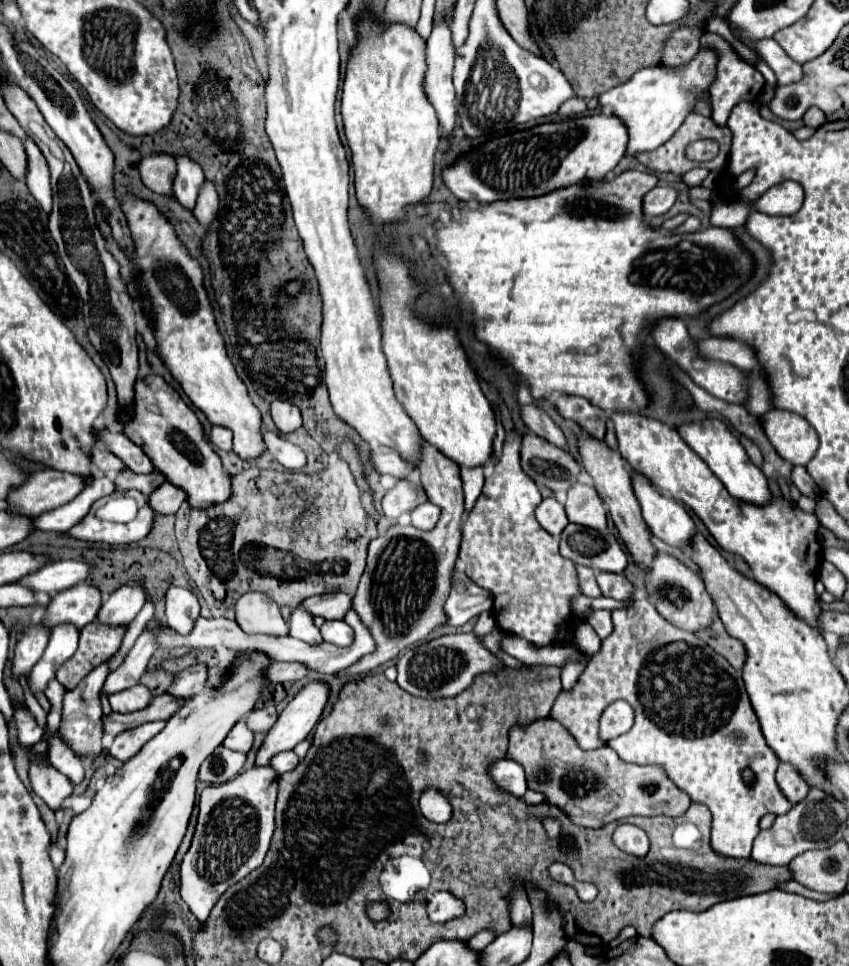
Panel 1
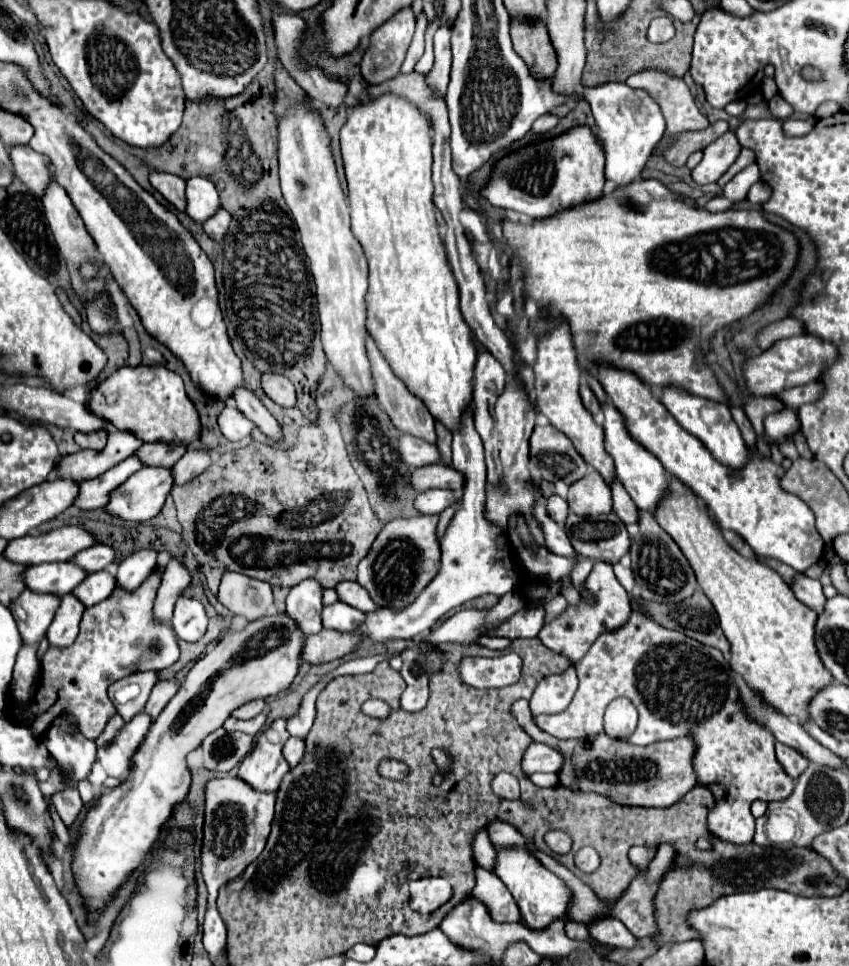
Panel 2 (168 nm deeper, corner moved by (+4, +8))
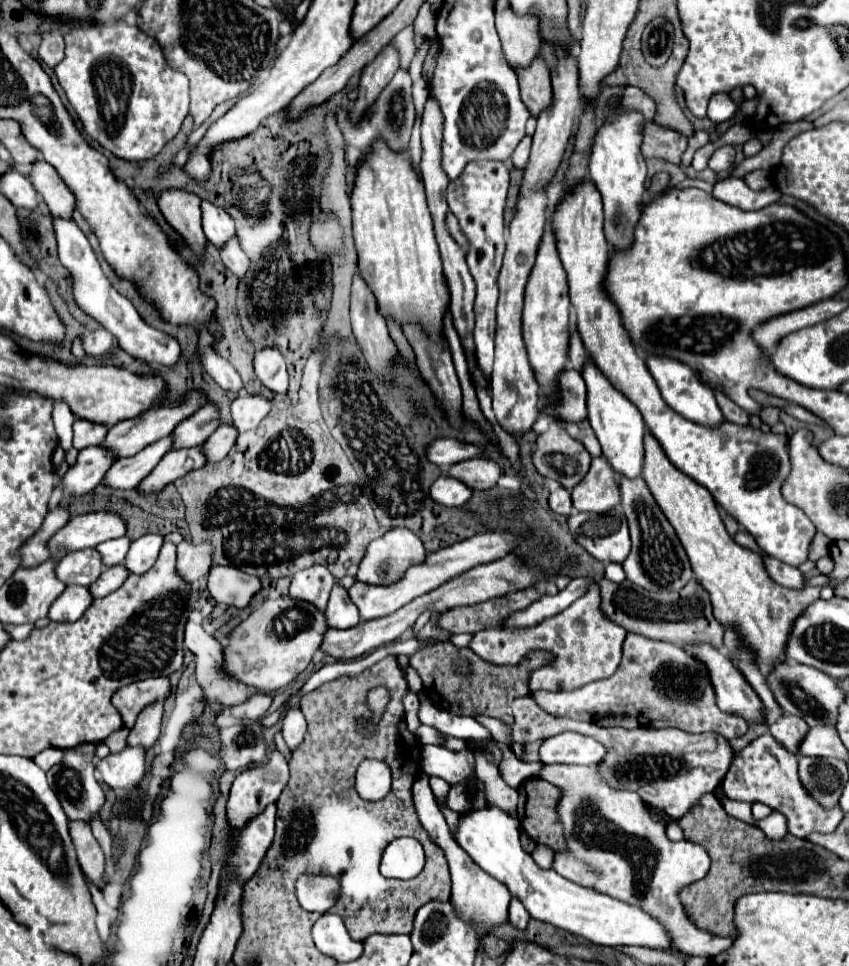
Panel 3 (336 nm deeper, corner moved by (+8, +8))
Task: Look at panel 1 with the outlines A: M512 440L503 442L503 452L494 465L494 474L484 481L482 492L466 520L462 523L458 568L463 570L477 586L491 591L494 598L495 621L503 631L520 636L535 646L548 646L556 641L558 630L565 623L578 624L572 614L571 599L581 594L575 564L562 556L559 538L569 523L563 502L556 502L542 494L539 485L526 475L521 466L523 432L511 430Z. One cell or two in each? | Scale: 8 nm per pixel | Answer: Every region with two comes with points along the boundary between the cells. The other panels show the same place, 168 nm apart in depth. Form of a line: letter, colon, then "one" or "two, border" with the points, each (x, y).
A: two, border (544, 496), (534, 510), (535, 518), (548, 532), (558, 539)

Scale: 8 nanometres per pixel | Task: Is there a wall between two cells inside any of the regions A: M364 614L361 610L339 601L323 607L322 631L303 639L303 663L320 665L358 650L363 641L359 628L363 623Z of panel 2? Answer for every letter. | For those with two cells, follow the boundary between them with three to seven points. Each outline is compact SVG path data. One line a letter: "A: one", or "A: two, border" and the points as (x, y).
A: two, border (323, 629), (328, 628), (345, 632), (358, 631)

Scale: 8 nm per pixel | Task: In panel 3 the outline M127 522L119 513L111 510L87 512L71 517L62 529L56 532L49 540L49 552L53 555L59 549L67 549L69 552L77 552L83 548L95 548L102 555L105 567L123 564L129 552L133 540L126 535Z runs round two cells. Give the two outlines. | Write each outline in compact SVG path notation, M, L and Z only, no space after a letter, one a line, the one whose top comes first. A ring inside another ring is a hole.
M111 510L87 512L71 517L62 529L49 540L49 552L59 549L77 552L83 548L95 548L102 542L126 535L127 522L119 513Z
M124 535L121 536L121 538L108 540L107 542L102 542L102 544L96 546L96 549L102 555L104 566L109 567L123 564L132 542L133 540L131 537Z

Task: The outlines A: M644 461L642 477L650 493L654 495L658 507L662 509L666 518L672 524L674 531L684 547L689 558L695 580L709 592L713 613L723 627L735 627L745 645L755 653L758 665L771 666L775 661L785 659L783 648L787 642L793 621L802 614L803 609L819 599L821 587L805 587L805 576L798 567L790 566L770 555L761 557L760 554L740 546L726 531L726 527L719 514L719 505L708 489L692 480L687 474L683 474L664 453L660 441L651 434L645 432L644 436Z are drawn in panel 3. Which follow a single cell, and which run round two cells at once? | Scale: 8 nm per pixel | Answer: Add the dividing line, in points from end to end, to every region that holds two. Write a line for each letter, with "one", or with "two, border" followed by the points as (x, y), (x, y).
A: two, border (761, 557), (760, 559), (767, 574), (781, 586), (791, 588), (805, 587)

